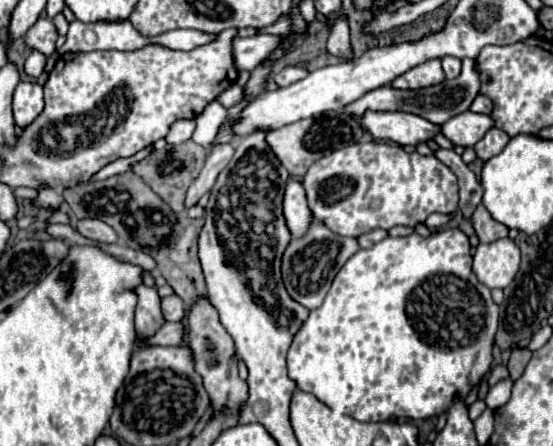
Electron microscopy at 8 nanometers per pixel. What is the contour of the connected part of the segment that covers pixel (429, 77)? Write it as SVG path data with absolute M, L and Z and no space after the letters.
M433 58L433 60L427 60L419 66L407 70L405 74L397 76L391 82L391 86L401 88L401 90L417 90L417 88L441 84L443 80L445 80L445 74L443 74L443 68L441 68L441 60Z

